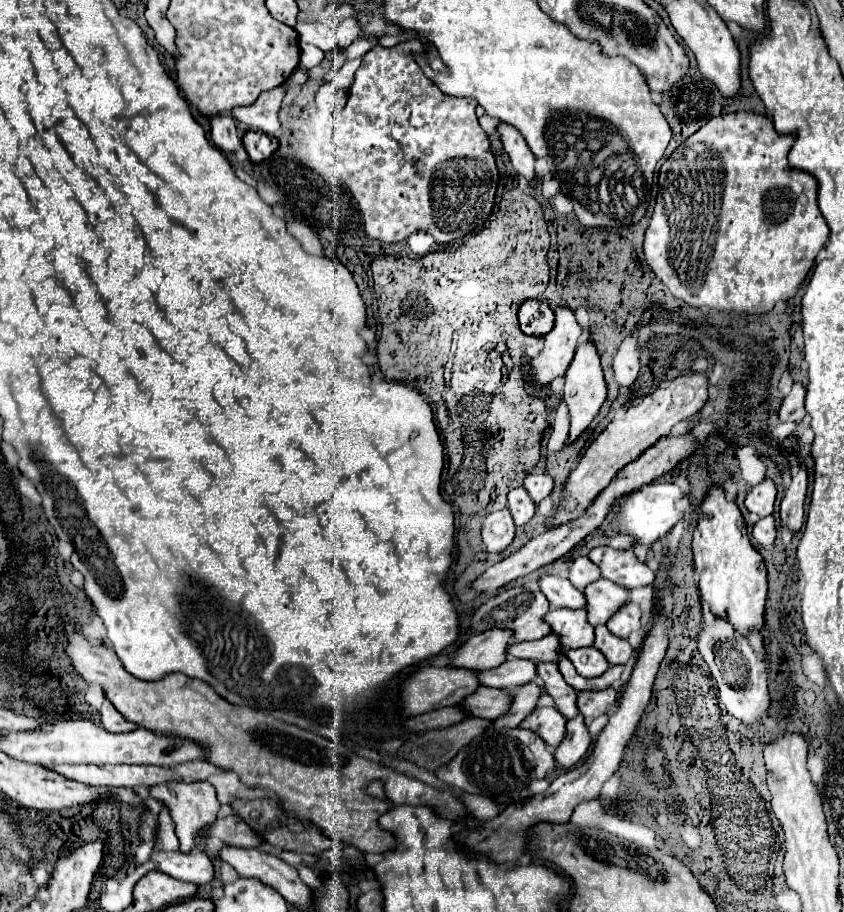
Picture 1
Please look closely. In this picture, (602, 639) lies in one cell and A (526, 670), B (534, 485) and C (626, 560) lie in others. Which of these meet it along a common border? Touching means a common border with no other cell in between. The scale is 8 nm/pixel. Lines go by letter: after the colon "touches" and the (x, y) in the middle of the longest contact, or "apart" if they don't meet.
A: apart
B: apart
C: apart

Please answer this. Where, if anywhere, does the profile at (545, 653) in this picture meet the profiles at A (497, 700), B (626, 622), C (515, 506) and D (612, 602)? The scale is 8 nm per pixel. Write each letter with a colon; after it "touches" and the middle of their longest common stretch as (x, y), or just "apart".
A: apart
B: apart
C: apart
D: apart

